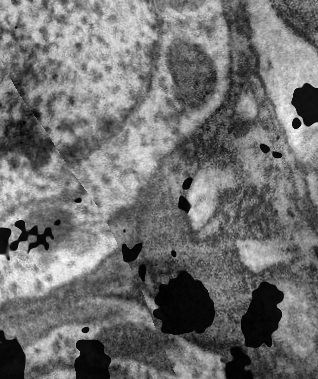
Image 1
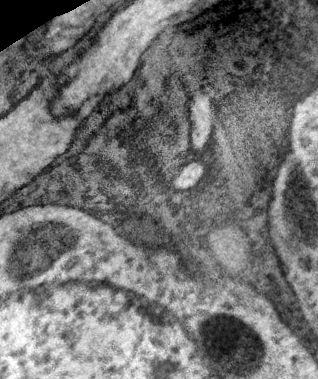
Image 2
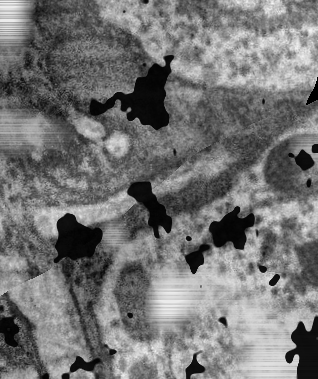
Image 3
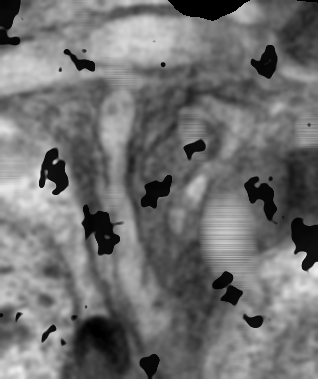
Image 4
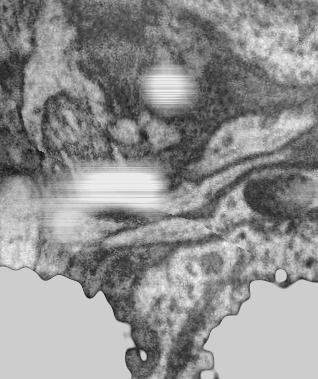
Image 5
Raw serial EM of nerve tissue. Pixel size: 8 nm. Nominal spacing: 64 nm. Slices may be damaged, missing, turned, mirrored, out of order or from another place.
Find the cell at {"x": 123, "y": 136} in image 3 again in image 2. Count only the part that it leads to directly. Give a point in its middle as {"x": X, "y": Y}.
{"x": 192, "y": 175}

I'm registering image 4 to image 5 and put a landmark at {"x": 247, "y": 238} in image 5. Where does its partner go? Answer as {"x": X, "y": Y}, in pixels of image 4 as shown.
{"x": 60, "y": 308}

